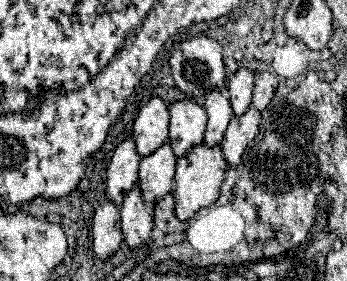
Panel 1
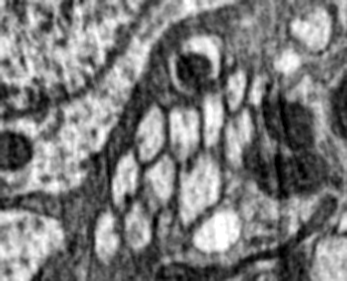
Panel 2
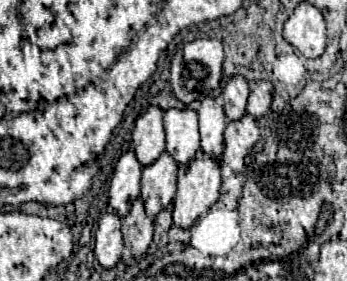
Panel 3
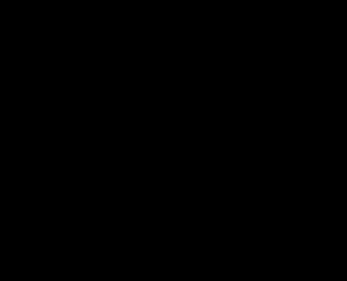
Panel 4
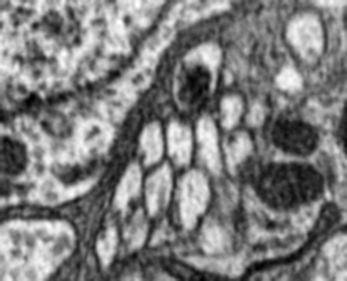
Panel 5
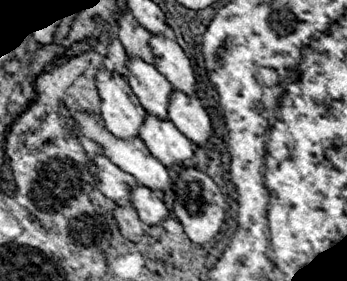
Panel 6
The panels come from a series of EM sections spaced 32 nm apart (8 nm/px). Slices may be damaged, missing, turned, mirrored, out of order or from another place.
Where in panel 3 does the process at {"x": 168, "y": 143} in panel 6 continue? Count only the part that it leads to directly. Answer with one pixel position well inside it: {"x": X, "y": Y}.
{"x": 182, "y": 127}

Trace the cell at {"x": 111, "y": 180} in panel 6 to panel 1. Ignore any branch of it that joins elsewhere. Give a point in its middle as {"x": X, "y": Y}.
{"x": 242, "y": 130}

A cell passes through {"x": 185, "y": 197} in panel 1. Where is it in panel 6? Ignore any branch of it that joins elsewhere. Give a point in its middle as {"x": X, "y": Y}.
{"x": 121, "y": 111}

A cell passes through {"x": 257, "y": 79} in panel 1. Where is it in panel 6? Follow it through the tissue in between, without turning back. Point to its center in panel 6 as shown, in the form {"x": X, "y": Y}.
{"x": 125, "y": 218}

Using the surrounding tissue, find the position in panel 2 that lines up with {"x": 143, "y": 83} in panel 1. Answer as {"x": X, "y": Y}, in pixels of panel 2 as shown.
{"x": 139, "y": 86}

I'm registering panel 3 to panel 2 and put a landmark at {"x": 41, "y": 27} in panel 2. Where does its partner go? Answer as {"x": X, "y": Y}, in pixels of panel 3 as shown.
{"x": 45, "y": 26}

